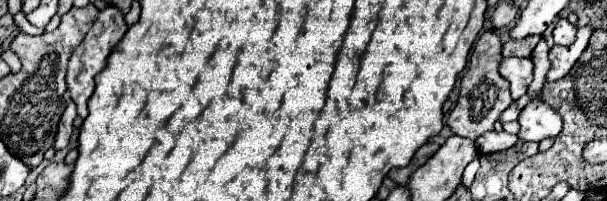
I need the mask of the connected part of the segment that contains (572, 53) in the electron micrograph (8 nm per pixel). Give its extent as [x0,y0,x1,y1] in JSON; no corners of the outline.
[545,26,591,82]

